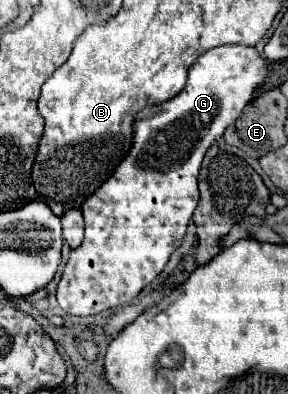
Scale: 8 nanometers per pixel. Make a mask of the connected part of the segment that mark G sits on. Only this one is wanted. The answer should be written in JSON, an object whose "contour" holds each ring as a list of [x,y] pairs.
{"contour":[[[220,45],[220,47],[214,47],[214,49],[208,49],[206,53],[200,55],[200,59],[190,67],[190,73],[188,73],[188,81],[186,81],[186,87],[182,89],[182,93],[178,93],[176,97],[164,101],[164,103],[158,103],[158,105],[148,105],[146,109],[140,109],[138,115],[134,117],[134,123],[132,123],[132,147],[128,151],[128,155],[116,165],[116,169],[112,171],[112,175],[94,191],[94,195],[90,195],[84,205],[82,205],[82,215],[84,215],[84,223],[86,223],[86,229],[84,229],[84,241],[80,247],[72,249],[70,251],[70,257],[68,257],[68,263],[64,267],[64,273],[60,277],[60,283],[58,283],[58,289],[56,289],[56,299],[58,299],[58,305],[70,313],[70,315],[80,315],[80,317],[86,317],[86,315],[98,315],[106,309],[114,309],[122,303],[128,303],[132,301],[148,283],[152,283],[160,273],[162,269],[166,267],[170,255],[178,249],[178,245],[184,241],[184,235],[186,235],[186,227],[194,215],[194,209],[198,205],[198,171],[200,171],[200,165],[202,165],[202,157],[206,153],[206,149],[222,137],[222,133],[226,131],[226,127],[230,127],[242,113],[242,109],[246,107],[246,103],[252,99],[252,93],[256,89],[256,85],[260,85],[266,77],[266,63],[264,59],[260,57],[260,53],[254,49],[254,47],[248,47],[248,45]]]}

